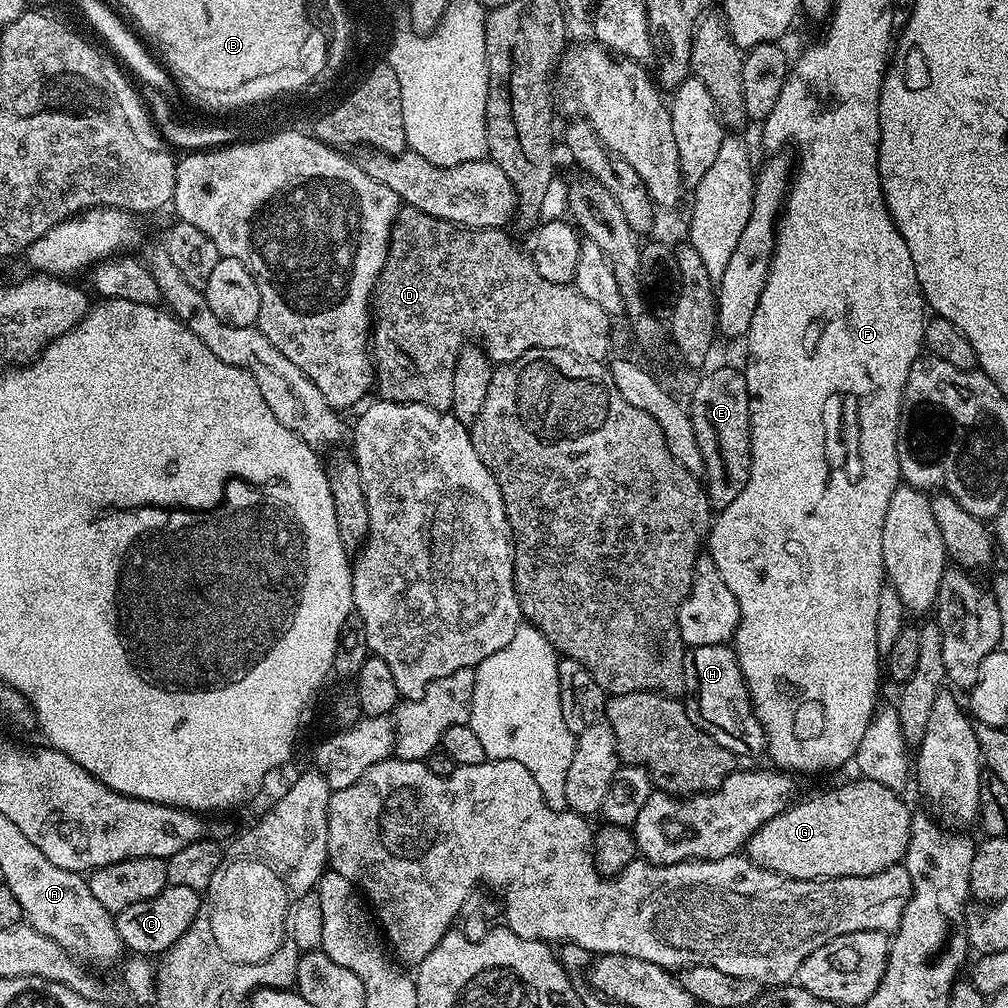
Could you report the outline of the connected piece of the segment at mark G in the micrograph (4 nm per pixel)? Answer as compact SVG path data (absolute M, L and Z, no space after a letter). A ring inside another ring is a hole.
M855 778L849 784L840 784L829 792L820 792L813 800L793 803L770 822L766 822L749 838L746 855L753 864L789 876L795 880L833 880L843 876L869 876L901 863L908 852L912 833L913 813L908 813L899 791L878 782Z

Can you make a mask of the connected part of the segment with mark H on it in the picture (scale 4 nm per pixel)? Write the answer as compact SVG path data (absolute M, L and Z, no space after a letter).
M728 644L688 648L684 654L684 686L696 699L696 704L687 705L690 718L703 732L710 734L718 746L726 746L737 758L765 755L768 736L752 707L736 653Z

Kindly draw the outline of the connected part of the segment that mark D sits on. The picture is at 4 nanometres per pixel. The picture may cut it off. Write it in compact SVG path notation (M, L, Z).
M401 207L370 309L374 388L383 399L449 411L454 366L469 342L479 345L496 366L514 362L535 348L566 350L583 360L609 359L608 312L590 302L590 298L582 298L575 286L546 282L538 274L531 255L525 249L523 252L506 233L504 228L463 228L461 224L434 218L417 208Z

